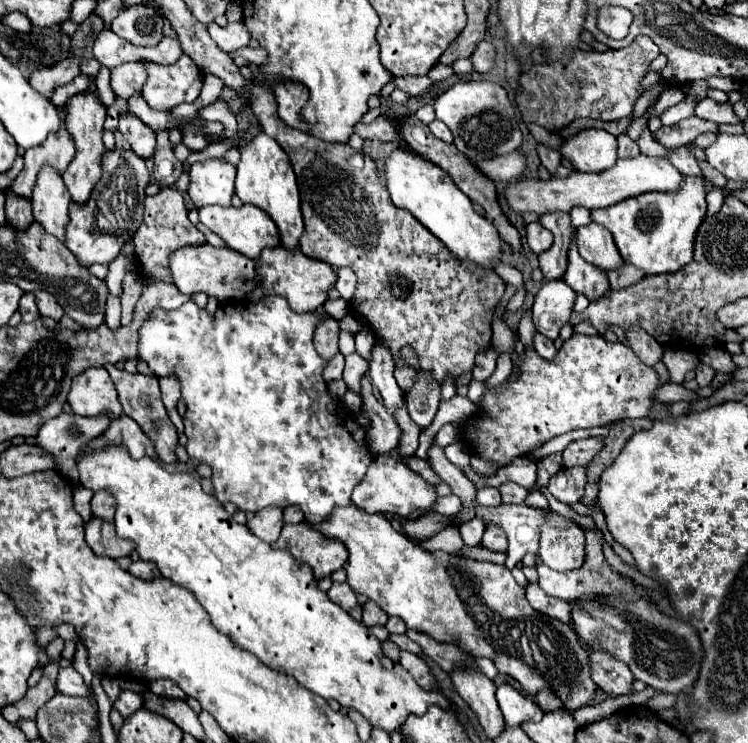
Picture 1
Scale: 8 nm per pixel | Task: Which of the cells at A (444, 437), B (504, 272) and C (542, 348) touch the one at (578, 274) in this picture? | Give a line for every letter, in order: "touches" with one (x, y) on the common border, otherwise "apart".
A: apart
B: apart
C: apart

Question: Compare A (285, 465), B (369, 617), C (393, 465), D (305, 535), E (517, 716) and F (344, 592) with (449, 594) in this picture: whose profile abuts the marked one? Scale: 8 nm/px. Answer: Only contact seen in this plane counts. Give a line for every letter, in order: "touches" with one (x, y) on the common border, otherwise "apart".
A: touches (329, 513)
B: touches (379, 607)
C: touches (366, 511)
D: touches (332, 538)
E: touches (528, 695)
F: touches (351, 587)

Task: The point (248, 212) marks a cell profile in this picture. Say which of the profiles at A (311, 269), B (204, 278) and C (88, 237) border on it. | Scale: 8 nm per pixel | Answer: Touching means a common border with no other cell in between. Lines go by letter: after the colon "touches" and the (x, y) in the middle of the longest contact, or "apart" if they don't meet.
A: touches (267, 247)
B: touches (241, 253)
C: apart

